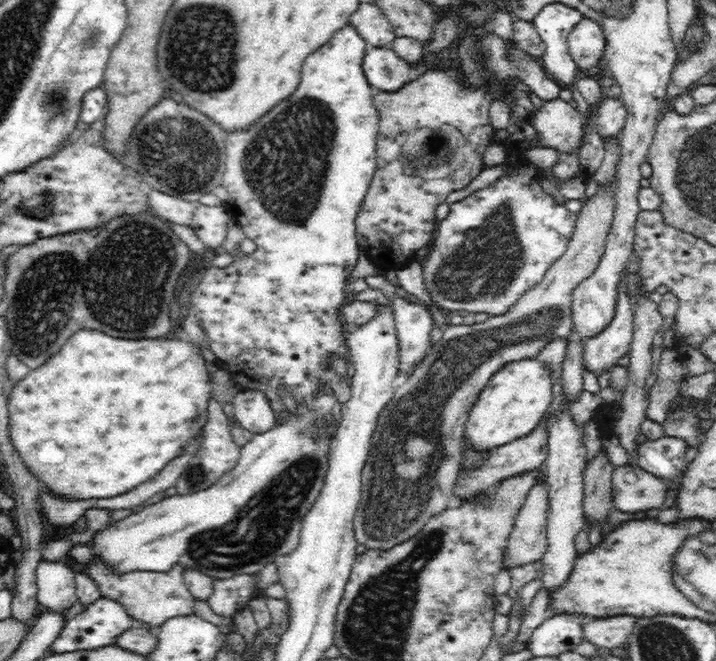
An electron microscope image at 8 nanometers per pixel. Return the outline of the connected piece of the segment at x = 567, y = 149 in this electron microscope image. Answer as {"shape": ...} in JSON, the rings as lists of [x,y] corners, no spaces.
{"shape":[[[553,98],[539,102],[535,131],[539,132],[539,145],[553,148],[558,154],[578,152],[583,144],[584,118],[568,101]]]}

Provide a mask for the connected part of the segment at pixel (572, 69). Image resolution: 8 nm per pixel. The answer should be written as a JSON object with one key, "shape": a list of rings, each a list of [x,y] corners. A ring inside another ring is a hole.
{"shape":[[[565,4],[544,5],[531,20],[546,44],[544,54],[538,58],[542,68],[562,88],[576,91],[576,61],[570,56],[567,43],[570,31],[583,16],[576,9]]]}

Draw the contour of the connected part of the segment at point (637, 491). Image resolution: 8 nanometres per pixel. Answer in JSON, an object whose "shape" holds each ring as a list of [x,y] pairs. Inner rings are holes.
{"shape":[[[638,466],[616,467],[611,481],[614,506],[622,512],[658,508],[668,498],[667,482]]]}

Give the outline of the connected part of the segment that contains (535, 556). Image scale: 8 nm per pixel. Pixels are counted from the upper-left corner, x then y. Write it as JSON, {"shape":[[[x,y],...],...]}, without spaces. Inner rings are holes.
{"shape":[[[544,478],[531,487],[530,494],[524,499],[506,542],[505,559],[507,568],[530,564],[541,560],[547,549],[547,514],[549,496],[548,478]]]}

